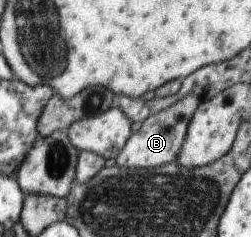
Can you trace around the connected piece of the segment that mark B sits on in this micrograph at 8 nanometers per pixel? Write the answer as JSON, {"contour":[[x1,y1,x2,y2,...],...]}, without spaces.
{"contour":[[187,94,172,106,161,110,159,113,147,118,141,128,133,133,127,140,123,150,116,158,116,166,119,168,135,168,135,170,149,170,167,165,175,161,175,156,181,150,181,144,185,140,187,128,193,119,195,110,200,106,201,100,196,94]]}

